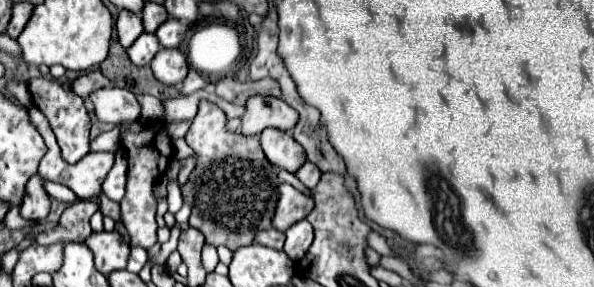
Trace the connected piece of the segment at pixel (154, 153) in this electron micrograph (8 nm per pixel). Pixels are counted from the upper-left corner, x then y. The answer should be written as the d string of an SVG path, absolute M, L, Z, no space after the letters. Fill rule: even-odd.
M155 124L147 126L147 130L143 130L141 134L125 134L123 146L129 156L127 158L129 172L127 172L127 192L121 200L121 222L131 236L131 246L141 246L149 250L157 242L157 224L155 224L157 202L153 198L153 186L165 174L173 158L171 140L165 134L165 128L161 124Z

